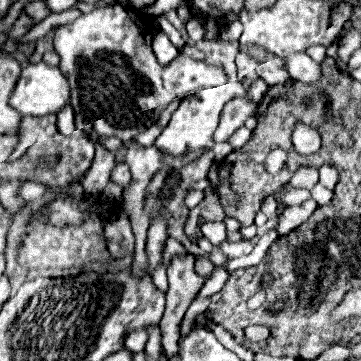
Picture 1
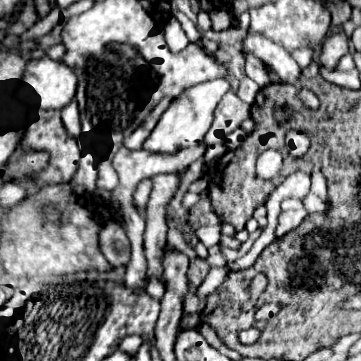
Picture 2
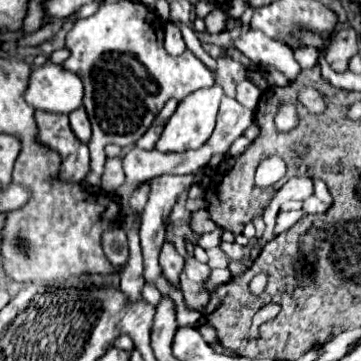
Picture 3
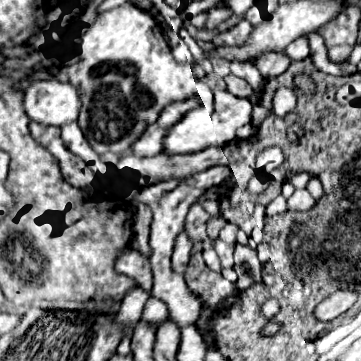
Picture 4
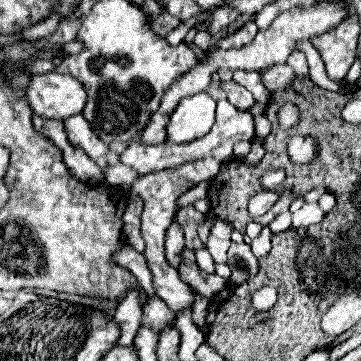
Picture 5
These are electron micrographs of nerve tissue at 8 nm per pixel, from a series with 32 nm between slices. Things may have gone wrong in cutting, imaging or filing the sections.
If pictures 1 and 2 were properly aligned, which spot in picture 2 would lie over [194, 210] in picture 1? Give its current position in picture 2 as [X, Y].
[187, 213]

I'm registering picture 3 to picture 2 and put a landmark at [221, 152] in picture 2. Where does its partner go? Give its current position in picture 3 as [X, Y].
[221, 159]

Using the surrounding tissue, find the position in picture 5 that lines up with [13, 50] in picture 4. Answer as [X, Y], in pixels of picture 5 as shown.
[14, 38]

